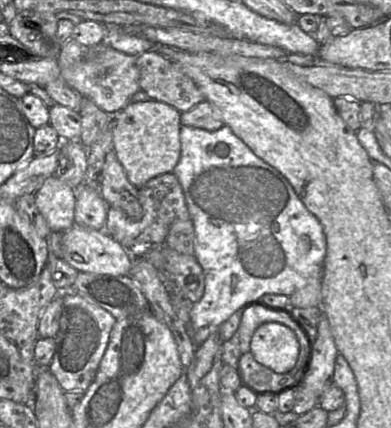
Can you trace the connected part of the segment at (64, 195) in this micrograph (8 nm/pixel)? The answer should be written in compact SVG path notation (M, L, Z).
M52 175L34 195L36 206L51 231L64 232L75 224L76 189Z

